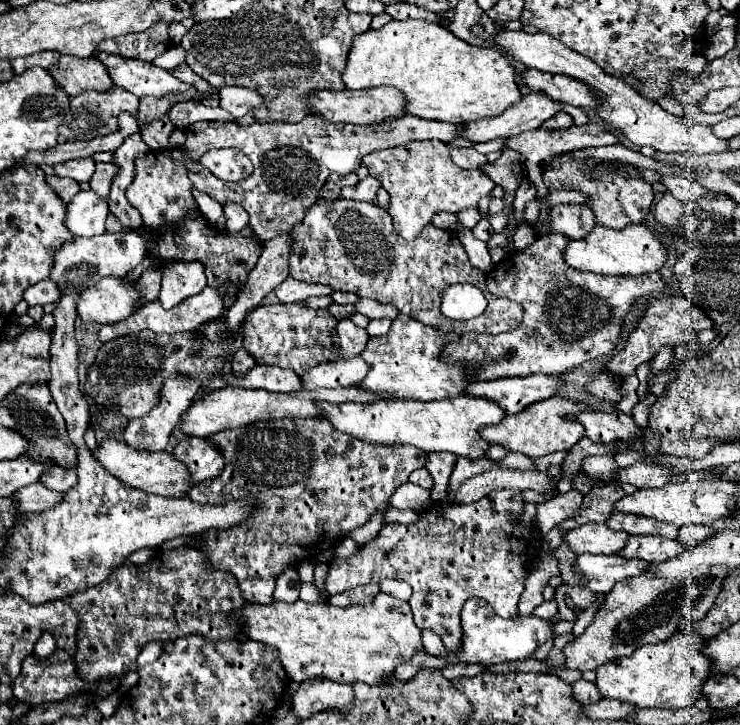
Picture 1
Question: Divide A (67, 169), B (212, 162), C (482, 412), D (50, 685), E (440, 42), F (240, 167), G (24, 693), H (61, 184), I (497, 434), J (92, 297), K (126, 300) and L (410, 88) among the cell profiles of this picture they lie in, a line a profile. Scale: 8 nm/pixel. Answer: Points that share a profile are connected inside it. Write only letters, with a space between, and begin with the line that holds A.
A
B F
C
D G
E L
H
I
J K

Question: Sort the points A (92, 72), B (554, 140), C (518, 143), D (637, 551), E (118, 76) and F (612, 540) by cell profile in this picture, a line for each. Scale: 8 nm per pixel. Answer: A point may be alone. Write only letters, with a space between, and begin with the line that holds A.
A
B C
D
E
F

